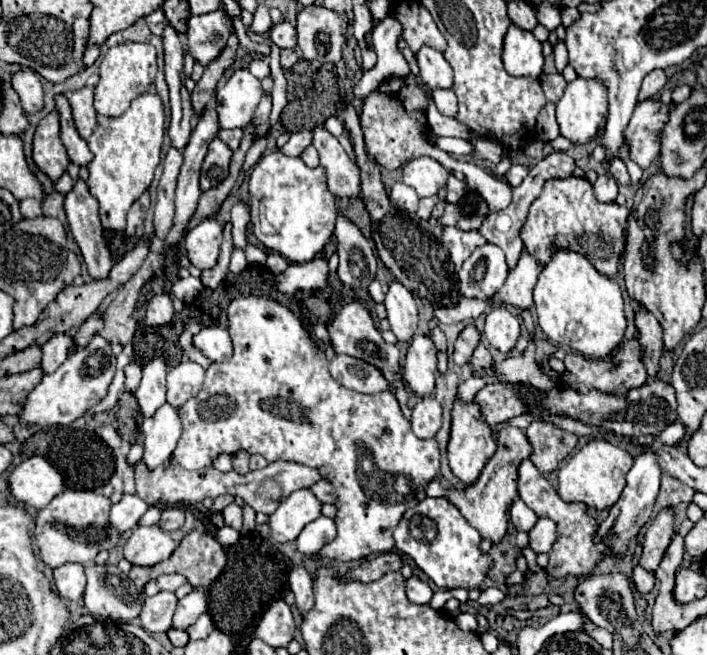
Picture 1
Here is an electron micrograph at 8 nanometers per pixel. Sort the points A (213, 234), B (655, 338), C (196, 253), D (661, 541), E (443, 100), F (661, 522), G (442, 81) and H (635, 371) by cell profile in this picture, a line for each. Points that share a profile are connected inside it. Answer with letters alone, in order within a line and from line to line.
A C
B
D F
E
G
H

